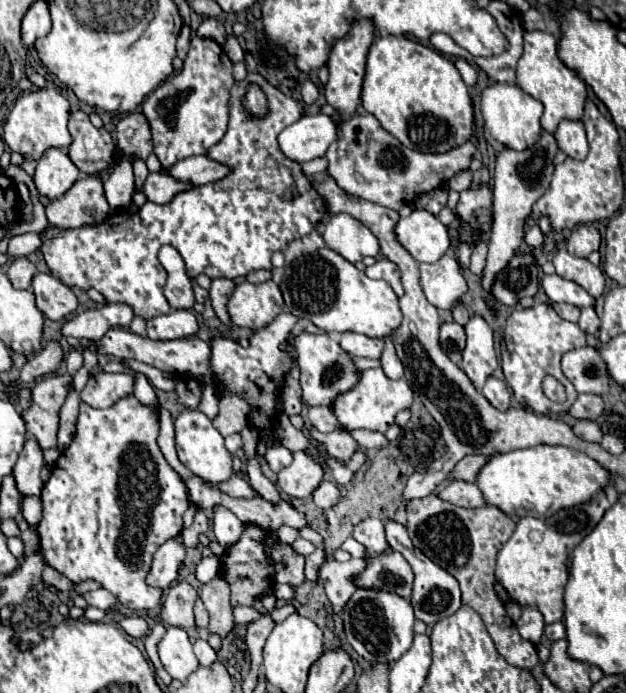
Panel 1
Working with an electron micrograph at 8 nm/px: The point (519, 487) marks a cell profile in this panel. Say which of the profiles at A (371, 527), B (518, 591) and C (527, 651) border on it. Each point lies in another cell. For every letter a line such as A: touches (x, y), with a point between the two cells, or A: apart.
A: apart
B: touches (560, 509)
C: touches (501, 511)

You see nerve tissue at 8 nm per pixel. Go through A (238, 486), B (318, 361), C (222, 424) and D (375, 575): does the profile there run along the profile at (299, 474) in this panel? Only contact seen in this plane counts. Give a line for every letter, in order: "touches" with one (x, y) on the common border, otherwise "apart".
A: apart
B: apart
C: apart
D: apart

